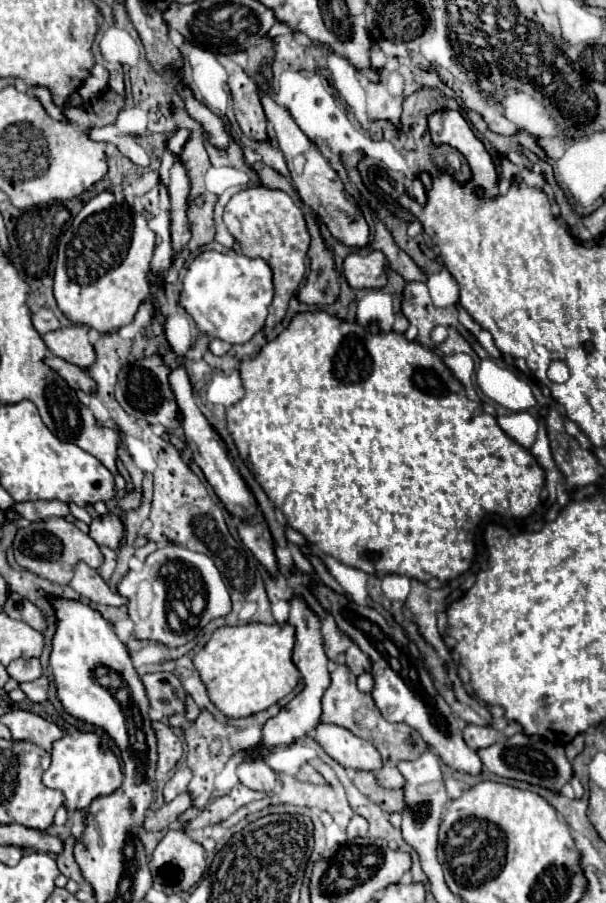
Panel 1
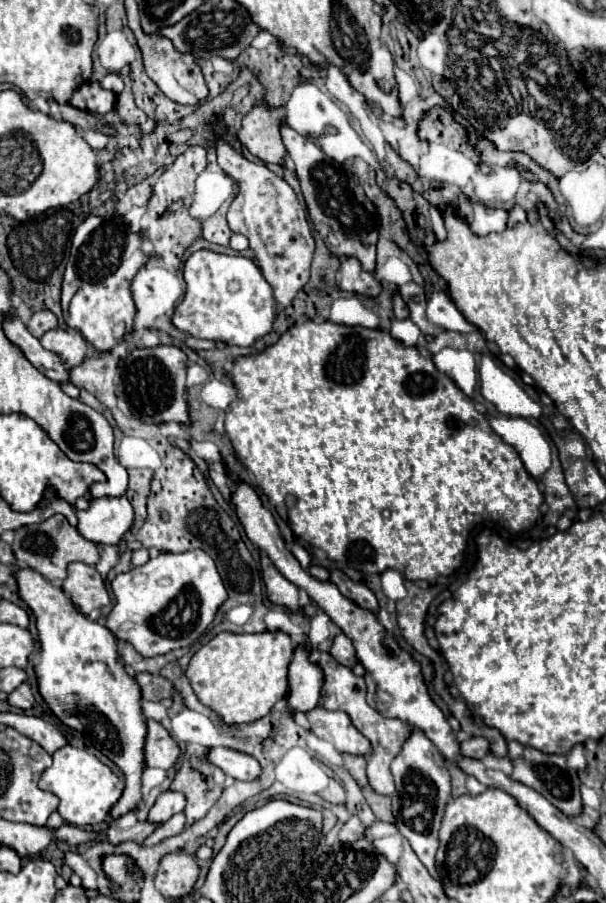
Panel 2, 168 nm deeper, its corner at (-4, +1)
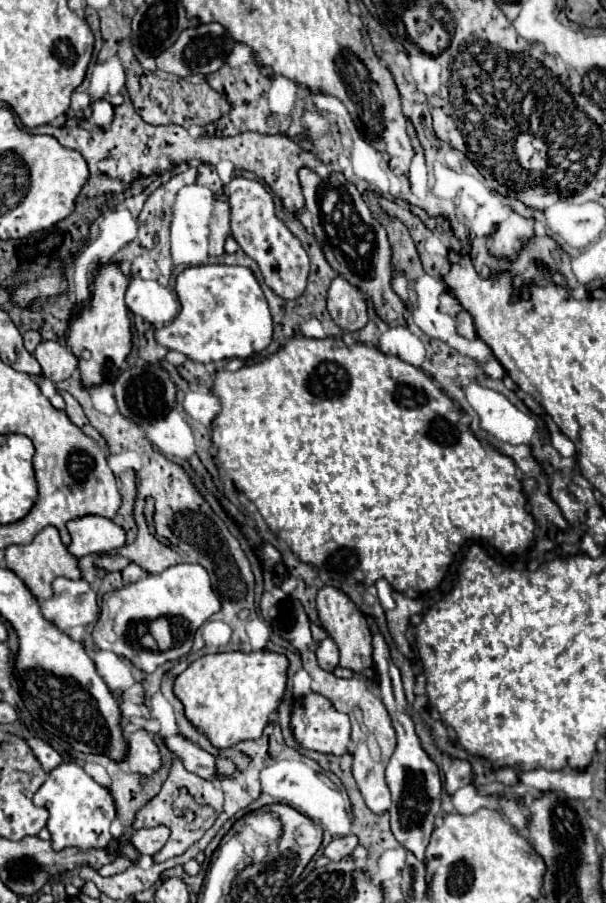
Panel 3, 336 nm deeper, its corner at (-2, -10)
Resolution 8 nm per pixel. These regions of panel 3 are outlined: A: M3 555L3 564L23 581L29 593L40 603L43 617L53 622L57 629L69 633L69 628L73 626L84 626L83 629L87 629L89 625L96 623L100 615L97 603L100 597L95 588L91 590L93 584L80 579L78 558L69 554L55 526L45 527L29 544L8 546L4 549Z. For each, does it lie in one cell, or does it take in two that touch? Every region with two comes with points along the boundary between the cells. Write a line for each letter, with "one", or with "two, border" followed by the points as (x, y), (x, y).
A: two, border (79, 579), (57, 576), (51, 582), (52, 594), (39, 602)

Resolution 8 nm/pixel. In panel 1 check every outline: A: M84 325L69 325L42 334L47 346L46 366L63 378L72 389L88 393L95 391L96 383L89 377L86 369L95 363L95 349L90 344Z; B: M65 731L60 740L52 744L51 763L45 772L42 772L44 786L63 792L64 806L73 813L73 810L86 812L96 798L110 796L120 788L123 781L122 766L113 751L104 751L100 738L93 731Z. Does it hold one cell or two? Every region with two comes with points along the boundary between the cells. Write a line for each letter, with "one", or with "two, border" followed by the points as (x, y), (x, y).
A: two, border (48, 353), (58, 355), (66, 361), (85, 369)
B: one

